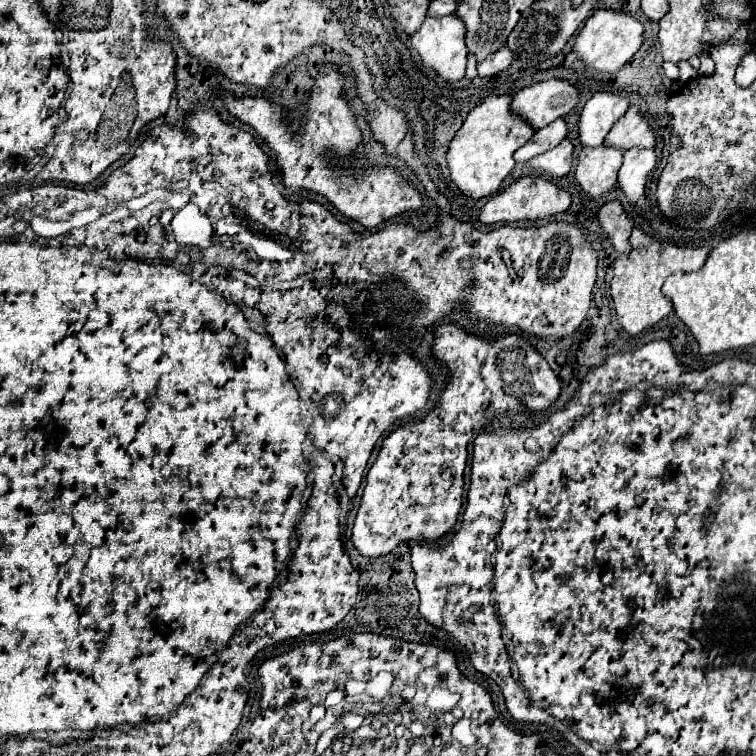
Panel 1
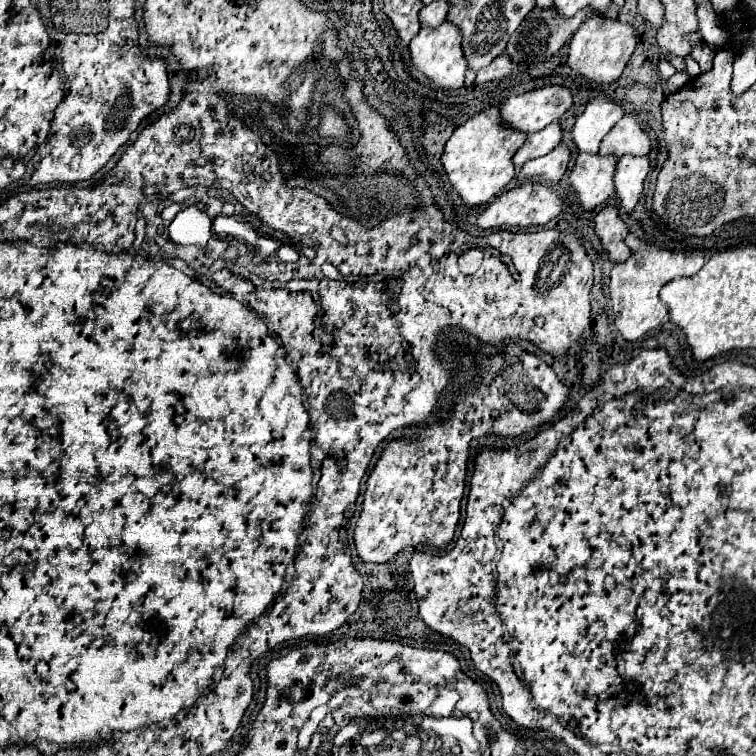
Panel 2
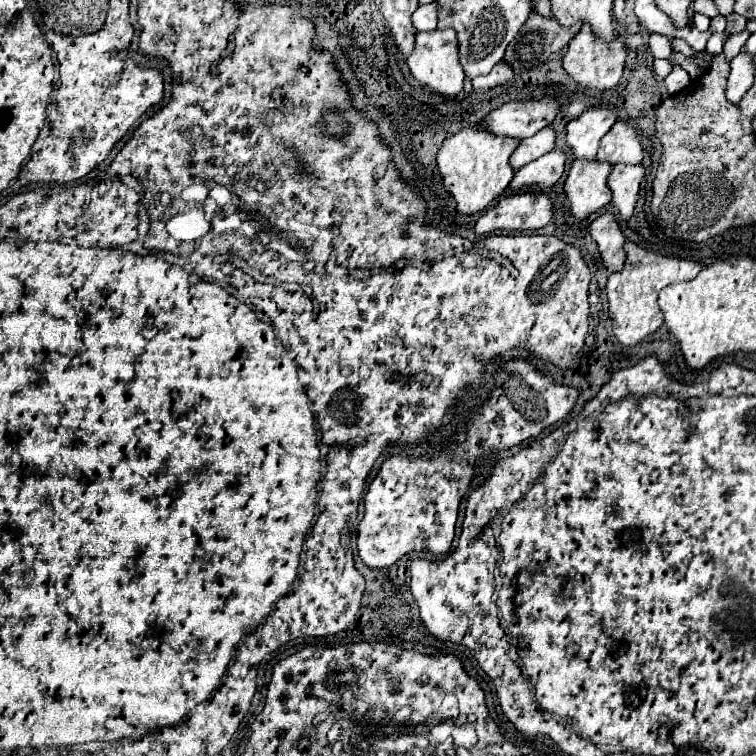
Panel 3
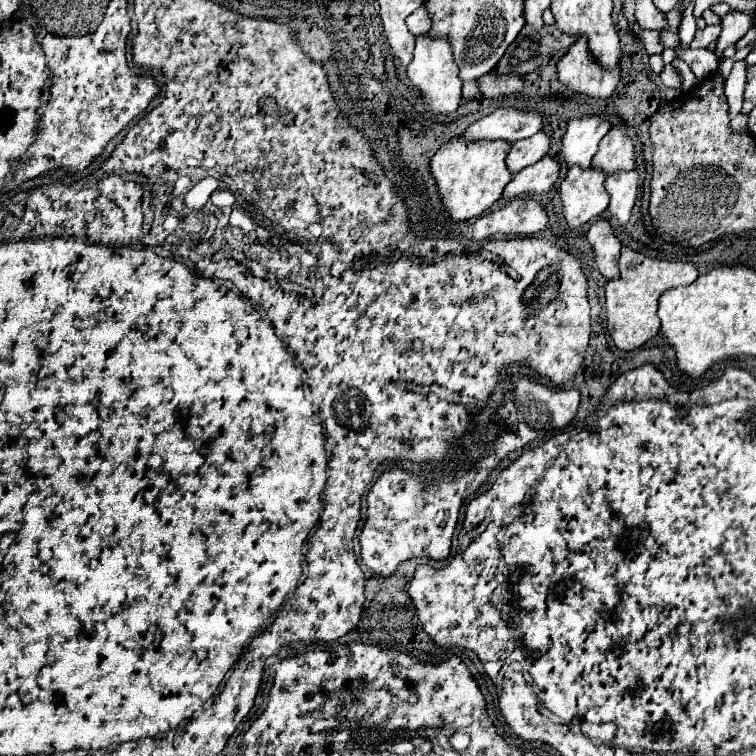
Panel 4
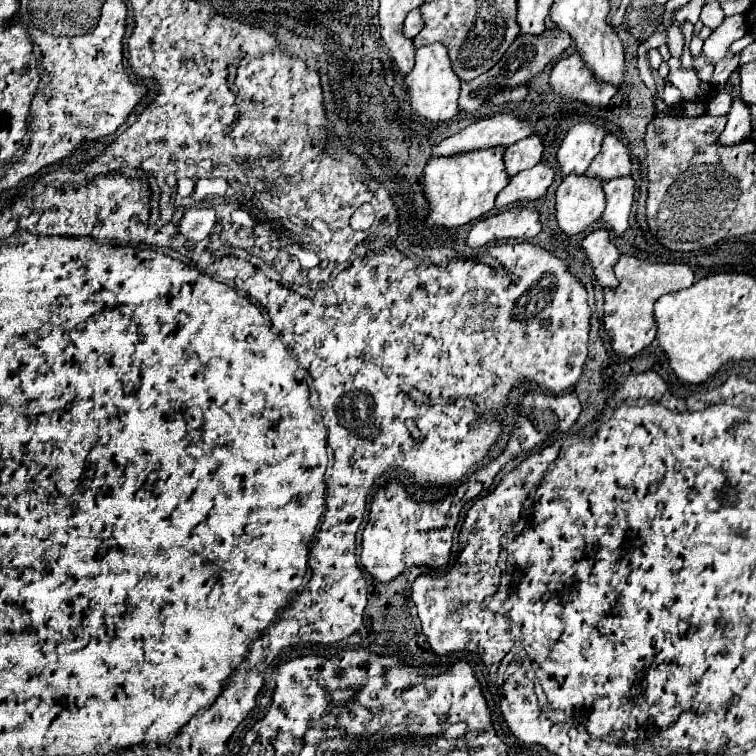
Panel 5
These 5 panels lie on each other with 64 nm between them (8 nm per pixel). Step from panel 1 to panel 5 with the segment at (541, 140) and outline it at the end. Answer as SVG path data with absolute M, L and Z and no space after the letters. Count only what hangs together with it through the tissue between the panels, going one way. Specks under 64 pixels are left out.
M530 136L530 138L524 138L524 140L508 146L504 152L504 166L506 166L508 178L516 176L522 170L536 166L542 158L542 150L544 150L544 146L538 136Z

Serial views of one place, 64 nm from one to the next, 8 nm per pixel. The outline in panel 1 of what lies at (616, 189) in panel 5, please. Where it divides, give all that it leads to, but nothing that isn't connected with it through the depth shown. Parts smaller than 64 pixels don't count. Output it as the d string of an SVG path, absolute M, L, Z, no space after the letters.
M626 150L624 162L618 172L618 188L628 198L628 204L634 206L636 200L644 194L644 184L656 166L654 150Z

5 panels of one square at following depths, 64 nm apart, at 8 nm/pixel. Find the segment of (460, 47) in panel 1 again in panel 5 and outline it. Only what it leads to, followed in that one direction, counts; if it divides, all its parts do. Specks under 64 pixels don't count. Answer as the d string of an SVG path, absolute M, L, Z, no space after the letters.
M430 44L416 50L416 66L406 76L406 86L408 86L408 102L410 108L416 112L416 116L426 118L430 122L442 122L458 114L460 78L454 74L448 60L448 50L442 44Z

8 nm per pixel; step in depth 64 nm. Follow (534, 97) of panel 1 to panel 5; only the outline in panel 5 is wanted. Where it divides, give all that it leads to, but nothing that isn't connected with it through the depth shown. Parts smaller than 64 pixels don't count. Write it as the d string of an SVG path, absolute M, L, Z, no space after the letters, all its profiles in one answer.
M496 114L442 140L434 148L432 158L456 156L460 152L474 152L478 148L496 148L496 146L506 148L530 134L532 134L532 126L518 120L514 114Z

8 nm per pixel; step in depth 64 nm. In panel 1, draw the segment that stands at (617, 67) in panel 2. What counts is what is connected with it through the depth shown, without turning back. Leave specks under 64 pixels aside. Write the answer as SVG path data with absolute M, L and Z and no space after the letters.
M596 10L578 32L572 50L586 68L602 74L616 74L642 46L642 40L644 40L642 34L644 34L644 26L636 18L626 16L622 12Z

